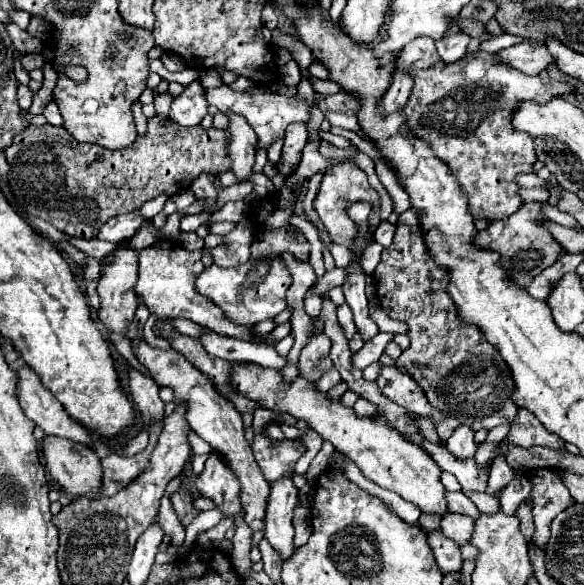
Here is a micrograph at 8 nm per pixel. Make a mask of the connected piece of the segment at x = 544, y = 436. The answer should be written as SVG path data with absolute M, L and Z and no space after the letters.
M519 409L517 417L513 419L513 425L509 435L505 437L505 443L519 445L519 447L535 447L535 445L547 445L553 449L565 447L565 441L559 435L547 431L535 419L535 415L531 415L531 411L525 411L525 409Z

